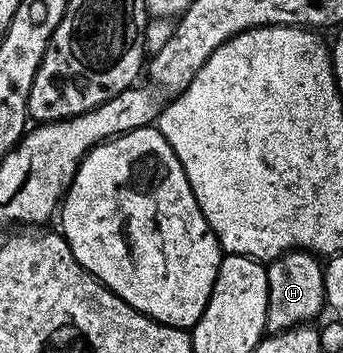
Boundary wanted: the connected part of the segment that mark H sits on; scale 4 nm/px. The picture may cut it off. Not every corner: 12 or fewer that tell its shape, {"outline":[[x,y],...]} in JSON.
{"outline":[[316,254],[266,266],[266,332],[306,326],[325,309]]}

